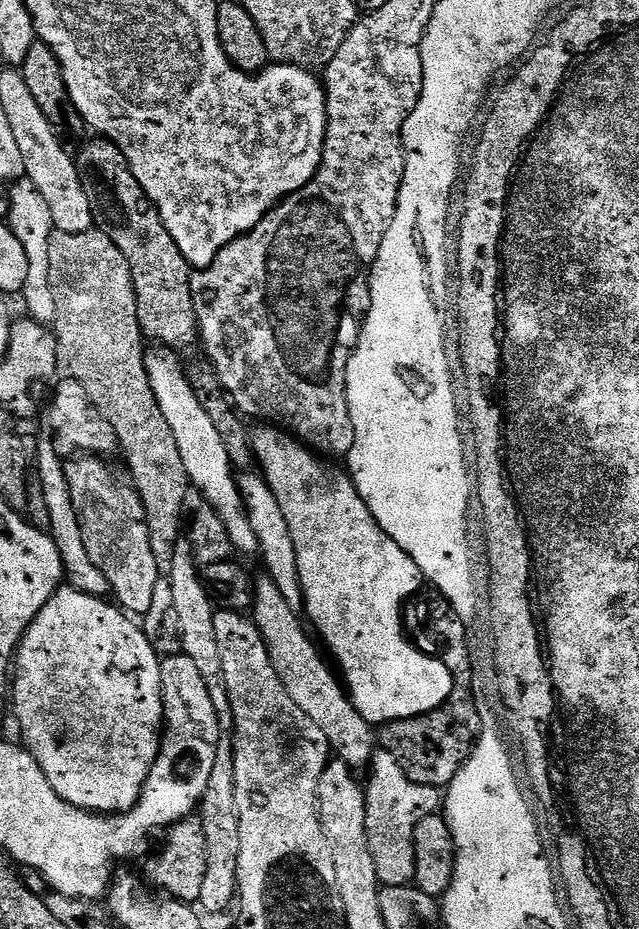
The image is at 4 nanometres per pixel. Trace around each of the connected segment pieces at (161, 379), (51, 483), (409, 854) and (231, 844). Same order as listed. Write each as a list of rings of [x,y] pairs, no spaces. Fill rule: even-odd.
[[[152,346],[145,351],[144,365],[154,390],[154,398],[158,398],[158,406],[162,406],[162,415],[174,433],[174,442],[178,442],[178,454],[182,454],[182,466],[186,466],[191,487],[202,493],[206,502],[214,506],[214,510],[218,510],[218,518],[222,518],[222,526],[226,526],[226,534],[230,534],[233,549],[239,555],[241,552],[244,556],[255,557],[260,551],[258,537],[254,534],[254,526],[250,526],[250,514],[244,505],[230,454],[226,454],[226,445],[222,443],[210,414],[202,410],[188,381],[185,365],[180,365],[176,356],[179,355],[173,349],[163,346]]]
[[[45,438],[34,448],[34,472],[42,482],[42,490],[46,493],[46,506],[50,506],[50,526],[47,531],[52,537],[54,546],[58,546],[58,554],[64,563],[64,574],[71,587],[91,596],[101,598],[109,595],[108,579],[102,570],[90,562],[90,554],[86,554],[86,542],[82,542],[82,530],[78,522],[78,514],[74,510],[74,502],[70,498],[70,482],[66,482],[65,461],[57,454],[51,439]]]
[[[383,750],[373,755],[368,774],[368,784],[366,780],[366,834],[376,873],[381,885],[411,885],[416,878],[414,874],[416,865],[414,830],[418,822],[422,822],[422,818],[433,815],[441,807],[441,789],[410,782],[402,766],[398,766],[394,754]]]
[[[182,538],[174,546],[174,562],[166,574],[170,587],[174,589],[174,607],[178,610],[180,627],[180,646],[183,655],[194,662],[202,673],[202,682],[210,690],[210,702],[214,702],[214,714],[218,716],[220,741],[216,747],[214,771],[210,774],[210,783],[206,794],[202,794],[198,805],[198,815],[202,830],[206,830],[206,878],[202,881],[202,894],[198,904],[205,913],[224,912],[233,907],[238,896],[236,875],[238,874],[238,854],[240,853],[240,819],[238,818],[238,798],[234,786],[234,750],[232,749],[232,732],[236,729],[230,706],[230,694],[226,690],[222,654],[218,650],[218,638],[214,638],[214,614],[217,609],[204,586],[201,569],[198,567],[192,547],[187,538]]]

